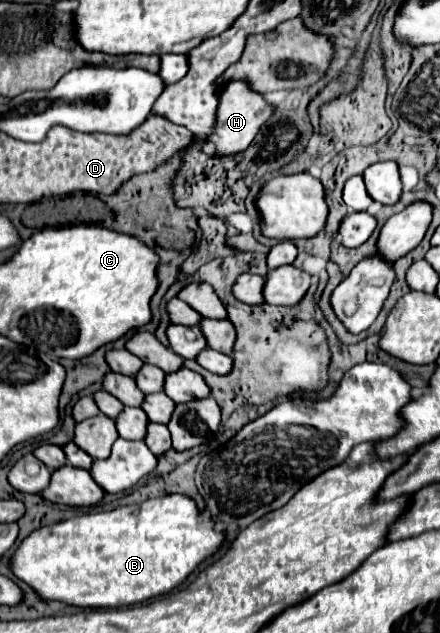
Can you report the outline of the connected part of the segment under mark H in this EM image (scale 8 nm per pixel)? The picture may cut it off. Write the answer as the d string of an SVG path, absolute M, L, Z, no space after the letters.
M246 82L226 84L220 90L220 104L216 110L214 130L206 138L206 142L214 144L214 156L222 158L222 156L230 156L230 154L238 154L238 152L246 150L250 146L250 142L254 140L254 136L258 134L260 126L266 122L266 118L270 118L272 112L274 112L274 108L266 104L262 94L254 94L250 90L250 86L246 86Z

